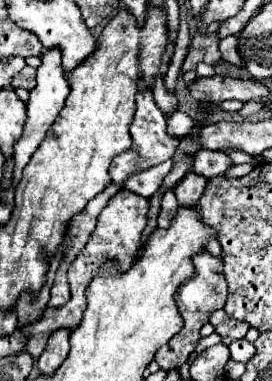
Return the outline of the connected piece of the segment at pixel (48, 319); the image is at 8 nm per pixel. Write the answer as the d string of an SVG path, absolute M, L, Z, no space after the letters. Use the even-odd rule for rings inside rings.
M120 190L116 196L110 198L110 202L104 206L104 210L98 216L98 224L96 230L92 232L88 244L84 246L84 250L78 254L78 258L74 260L74 264L68 268L67 277L70 285L71 298L68 304L64 304L62 308L48 308L44 312L44 316L22 328L22 332L28 336L28 346L26 352L32 354L34 360L38 360L38 356L44 352L44 346L50 338L52 332L66 328L66 330L74 330L80 322L82 322L82 314L86 310L86 288L88 282L92 282L92 278L96 276L96 272L100 270L100 266L108 260L114 260L122 270L128 270L136 258L136 250L140 246L140 236L142 230L146 226L146 214L148 214L148 198L142 198L134 192L128 190Z

